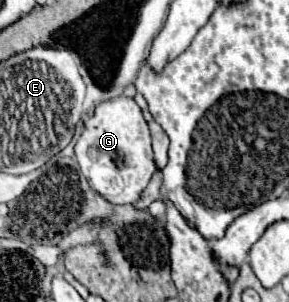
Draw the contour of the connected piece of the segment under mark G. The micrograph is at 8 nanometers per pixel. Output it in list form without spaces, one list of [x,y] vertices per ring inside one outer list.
[[[125,96],[107,100],[95,108],[95,114],[85,120],[75,152],[91,188],[115,206],[135,204],[156,170],[149,126],[137,102]]]

